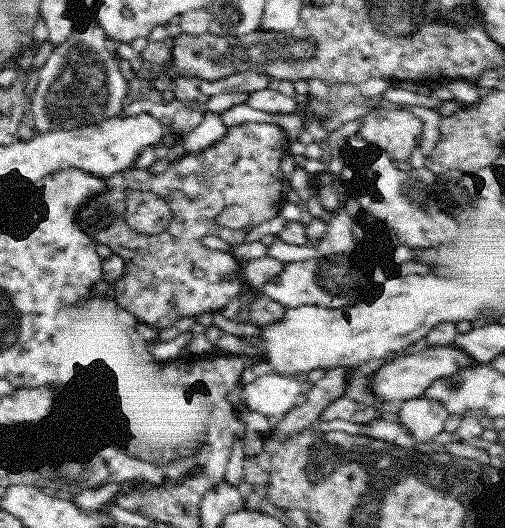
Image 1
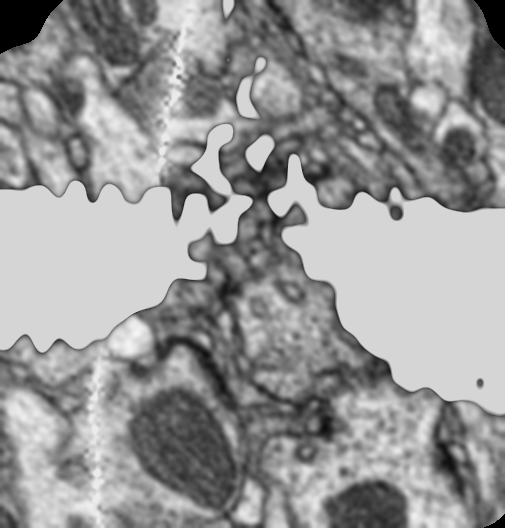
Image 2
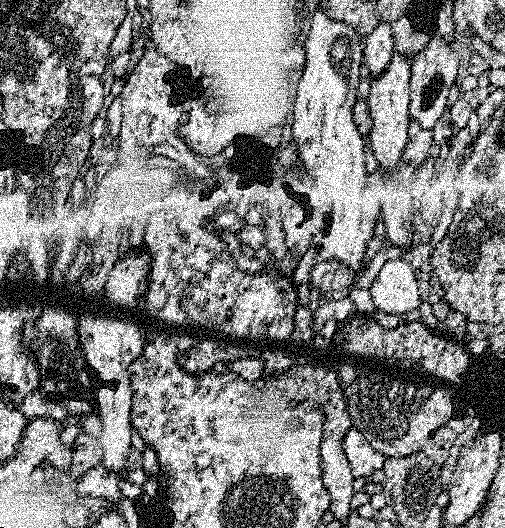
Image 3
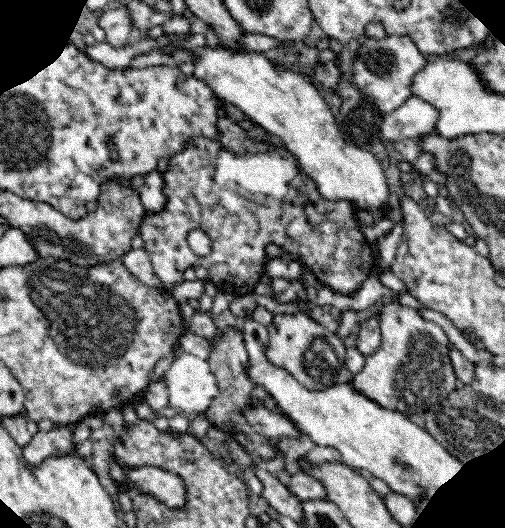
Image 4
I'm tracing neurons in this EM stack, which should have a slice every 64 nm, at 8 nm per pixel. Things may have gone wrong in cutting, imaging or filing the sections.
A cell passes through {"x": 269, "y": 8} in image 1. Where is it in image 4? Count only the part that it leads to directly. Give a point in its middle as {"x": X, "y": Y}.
{"x": 414, "y": 118}

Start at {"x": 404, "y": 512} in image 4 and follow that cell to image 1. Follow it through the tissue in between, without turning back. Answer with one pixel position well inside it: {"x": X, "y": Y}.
{"x": 482, "y": 345}

